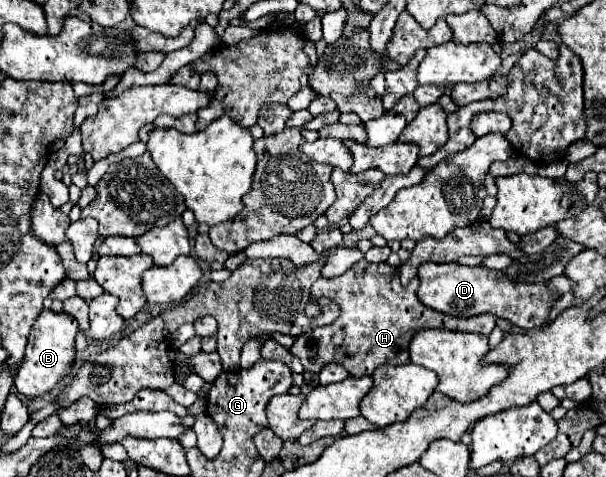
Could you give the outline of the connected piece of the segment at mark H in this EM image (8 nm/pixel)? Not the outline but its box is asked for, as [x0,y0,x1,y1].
[290,261,495,377]

